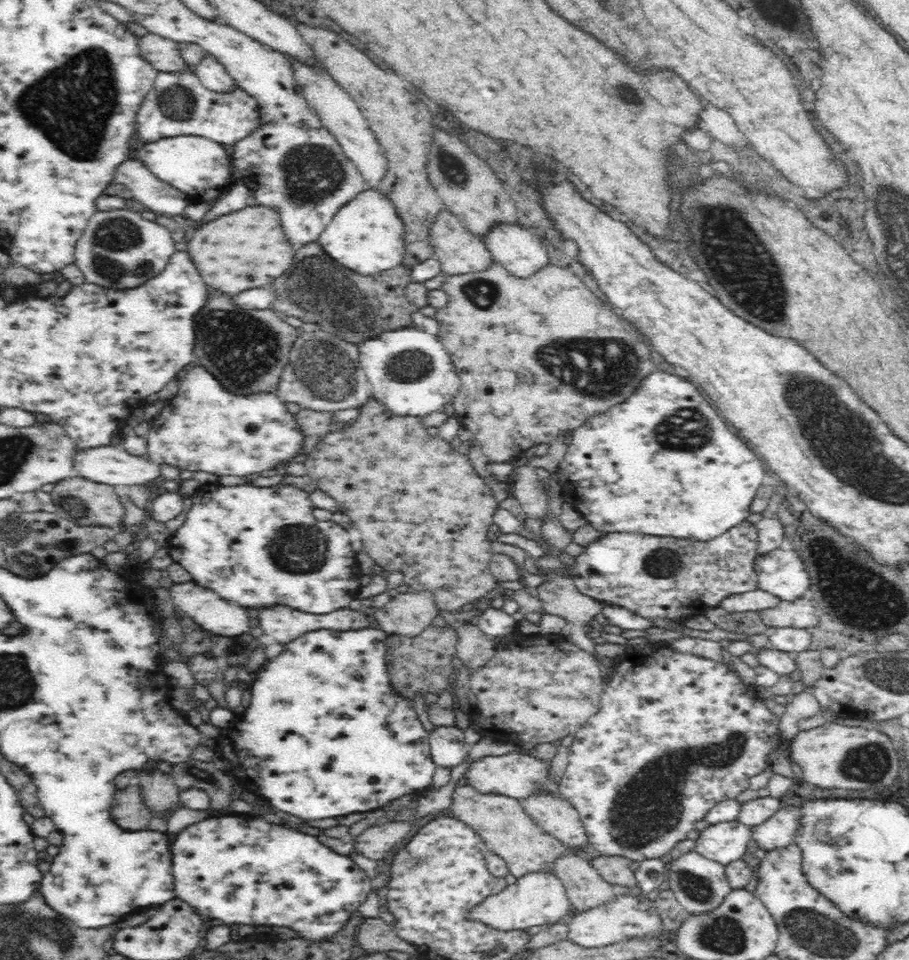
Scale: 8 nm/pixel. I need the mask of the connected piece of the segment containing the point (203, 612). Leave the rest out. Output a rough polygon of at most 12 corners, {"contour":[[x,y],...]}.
{"contour":[[194,580],[170,590],[178,612],[218,636],[248,634],[254,614]]}

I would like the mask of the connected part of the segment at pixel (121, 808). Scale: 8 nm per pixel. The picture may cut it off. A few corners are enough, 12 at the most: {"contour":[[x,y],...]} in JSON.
{"contour":[[140,786],[118,790],[110,814],[126,832],[146,832],[154,818]]}

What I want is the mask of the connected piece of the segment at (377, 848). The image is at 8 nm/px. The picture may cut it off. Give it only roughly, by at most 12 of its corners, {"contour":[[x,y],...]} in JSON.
{"contour":[[410,820],[380,822],[362,832],[354,850],[382,860],[412,840]]}

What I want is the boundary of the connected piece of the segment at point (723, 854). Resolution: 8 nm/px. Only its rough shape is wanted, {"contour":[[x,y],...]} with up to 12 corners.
{"contour":[[714,824],[696,840],[700,856],[726,868],[742,860],[752,826]]}

